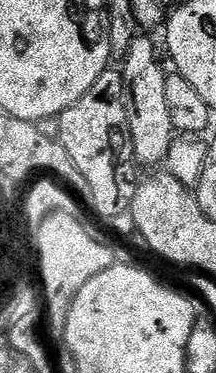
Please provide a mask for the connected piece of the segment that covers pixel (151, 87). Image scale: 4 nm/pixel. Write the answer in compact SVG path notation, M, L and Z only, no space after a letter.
M138 35L131 41L129 51L122 61L122 72L130 90L133 117L130 132L133 135L135 162L143 168L161 166L166 160L176 132L169 116L168 103L165 100L167 74L165 70L162 71L156 57L156 49L148 38Z

